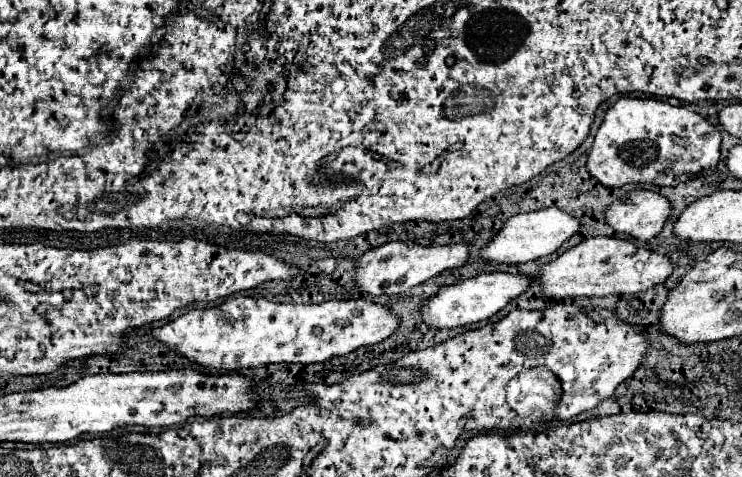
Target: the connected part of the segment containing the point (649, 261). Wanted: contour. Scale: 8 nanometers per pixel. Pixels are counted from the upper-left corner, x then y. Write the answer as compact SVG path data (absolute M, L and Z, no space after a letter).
M588 237L570 247L566 253L540 267L536 275L544 295L554 299L564 297L608 297L608 295L634 295L652 289L666 281L672 273L672 263L666 255L640 249L630 241L614 237Z

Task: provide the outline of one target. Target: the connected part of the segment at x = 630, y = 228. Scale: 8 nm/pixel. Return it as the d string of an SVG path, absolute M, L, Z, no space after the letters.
M636 189L636 191L630 191L626 199L616 199L614 203L610 203L604 211L604 221L618 233L626 233L634 239L646 241L662 231L668 215L670 215L668 199L664 199L660 193L654 193L654 191Z

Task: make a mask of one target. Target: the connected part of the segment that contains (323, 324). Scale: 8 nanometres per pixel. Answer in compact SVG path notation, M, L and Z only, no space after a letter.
M238 295L218 307L190 309L174 321L152 329L152 337L186 357L214 371L238 371L268 363L322 363L330 357L346 355L358 347L380 343L398 327L398 319L384 305L364 299L326 301L320 305L272 303Z

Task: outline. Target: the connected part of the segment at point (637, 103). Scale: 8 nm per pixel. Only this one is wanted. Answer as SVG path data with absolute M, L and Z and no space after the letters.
M620 97L604 113L586 167L604 187L622 187L626 183L654 183L664 187L686 183L702 171L706 171L706 175L714 173L718 159L720 131L702 115L660 99Z

